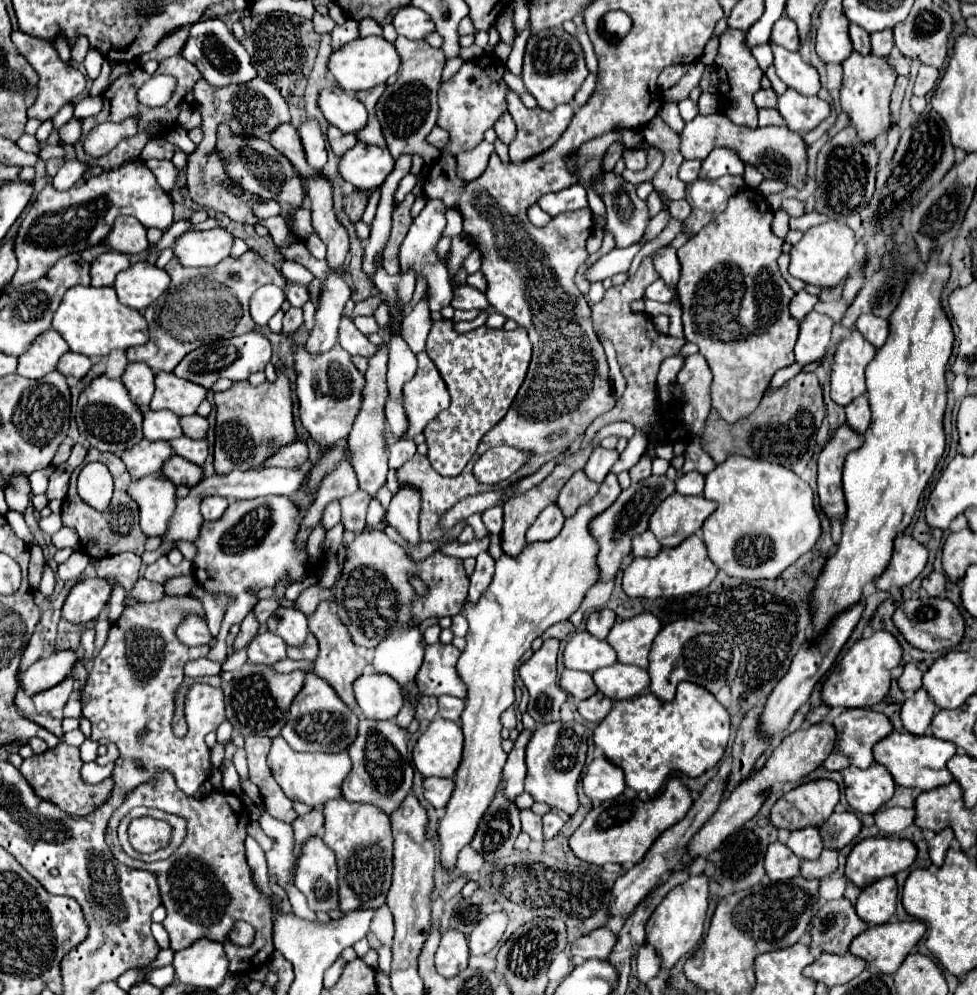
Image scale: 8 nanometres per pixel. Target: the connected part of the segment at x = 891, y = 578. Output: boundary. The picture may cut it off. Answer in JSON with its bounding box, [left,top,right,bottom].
[874,534,928,590]

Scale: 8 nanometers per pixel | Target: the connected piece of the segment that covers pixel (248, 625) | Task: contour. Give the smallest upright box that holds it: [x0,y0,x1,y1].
[234,610,260,650]

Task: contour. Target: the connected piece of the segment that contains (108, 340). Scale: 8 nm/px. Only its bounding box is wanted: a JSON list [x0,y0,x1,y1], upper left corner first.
[52,286,150,358]

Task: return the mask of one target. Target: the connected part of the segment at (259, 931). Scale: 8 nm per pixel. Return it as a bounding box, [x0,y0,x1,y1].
[106,772,274,974]

